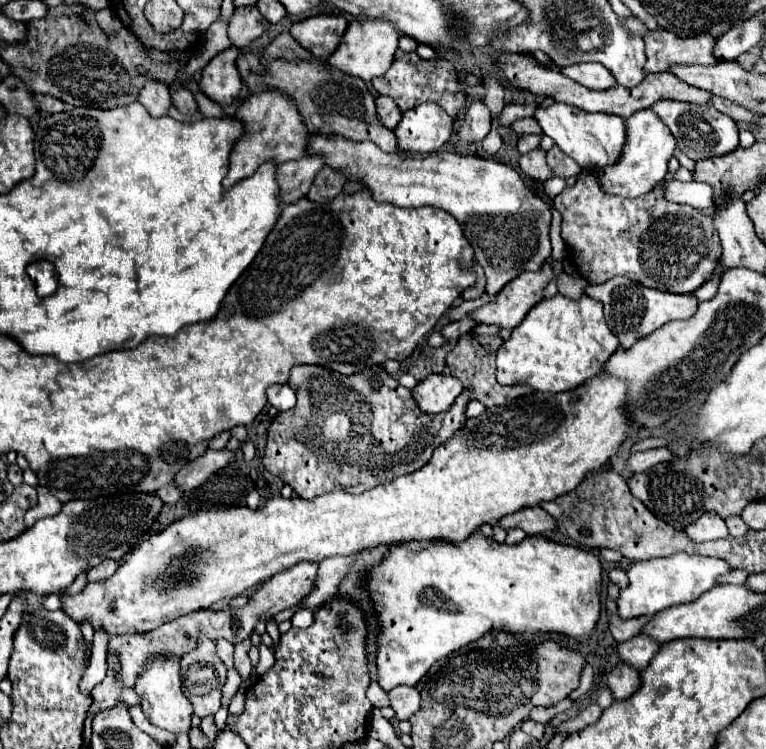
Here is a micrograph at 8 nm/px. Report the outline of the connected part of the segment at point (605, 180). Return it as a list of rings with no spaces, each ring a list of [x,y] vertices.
[[[652,109],[636,111],[636,115],[626,119],[626,143],[624,151],[620,153],[620,159],[612,163],[612,167],[602,167],[596,171],[602,191],[608,195],[620,195],[620,197],[638,197],[648,193],[652,187],[660,185],[666,175],[666,163],[672,157],[676,149],[676,141],[668,127],[656,119],[656,113]]]

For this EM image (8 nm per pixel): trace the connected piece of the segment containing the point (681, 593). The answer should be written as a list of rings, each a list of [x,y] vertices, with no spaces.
[[[674,553],[670,557],[662,559],[648,559],[640,563],[632,563],[628,569],[630,585],[620,591],[618,597],[618,615],[620,619],[636,619],[636,617],[652,617],[654,613],[672,607],[682,605],[698,599],[702,593],[712,589],[716,585],[716,577],[728,573],[730,567],[716,557],[700,557],[700,555],[688,555],[688,553]]]

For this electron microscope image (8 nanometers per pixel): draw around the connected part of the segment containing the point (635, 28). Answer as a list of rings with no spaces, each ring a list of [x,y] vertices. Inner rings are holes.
[[[636,17],[620,19],[620,21],[622,21],[622,25],[626,25],[626,27],[630,29],[630,33],[634,33],[634,35],[638,35],[638,37],[644,37],[644,33],[648,31],[648,29],[646,29],[646,25],[644,25],[640,19],[636,19]]]

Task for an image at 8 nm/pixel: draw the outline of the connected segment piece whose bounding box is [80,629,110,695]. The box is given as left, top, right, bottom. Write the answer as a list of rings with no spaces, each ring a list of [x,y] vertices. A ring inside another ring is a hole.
[[[97,629],[94,633],[92,657],[90,657],[90,663],[84,671],[84,677],[80,681],[80,693],[84,695],[90,695],[90,691],[102,683],[102,679],[106,677],[106,658],[108,640],[110,635],[103,629]]]

